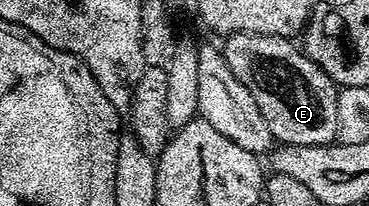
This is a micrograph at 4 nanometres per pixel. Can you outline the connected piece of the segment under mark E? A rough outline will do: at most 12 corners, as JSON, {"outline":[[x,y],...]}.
{"outline":[[230,33],[227,67],[283,145],[338,140],[338,84],[287,37]]}

